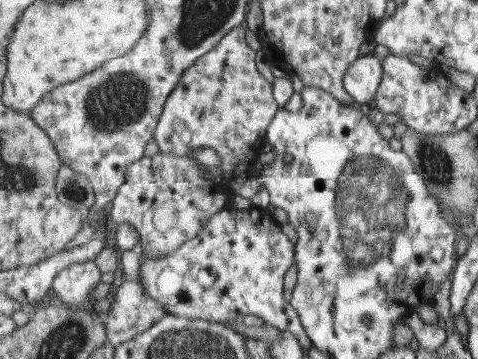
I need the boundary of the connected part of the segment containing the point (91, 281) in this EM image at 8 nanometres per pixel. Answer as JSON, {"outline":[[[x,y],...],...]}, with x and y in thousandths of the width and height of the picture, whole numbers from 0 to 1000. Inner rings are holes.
{"outline":[[[199,724],[155,733],[128,752],[111,774],[107,808],[132,847],[163,852],[174,864],[195,864],[195,830],[180,825],[203,802],[213,758]]]}

